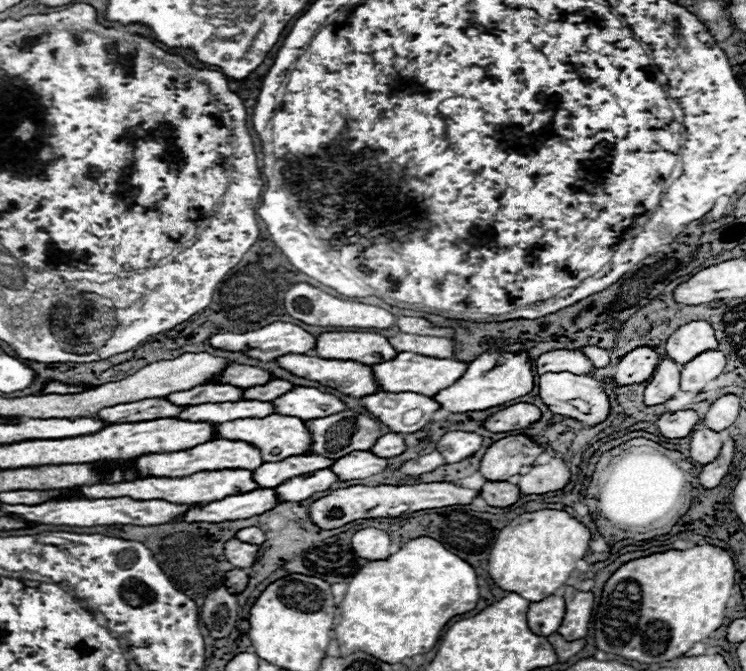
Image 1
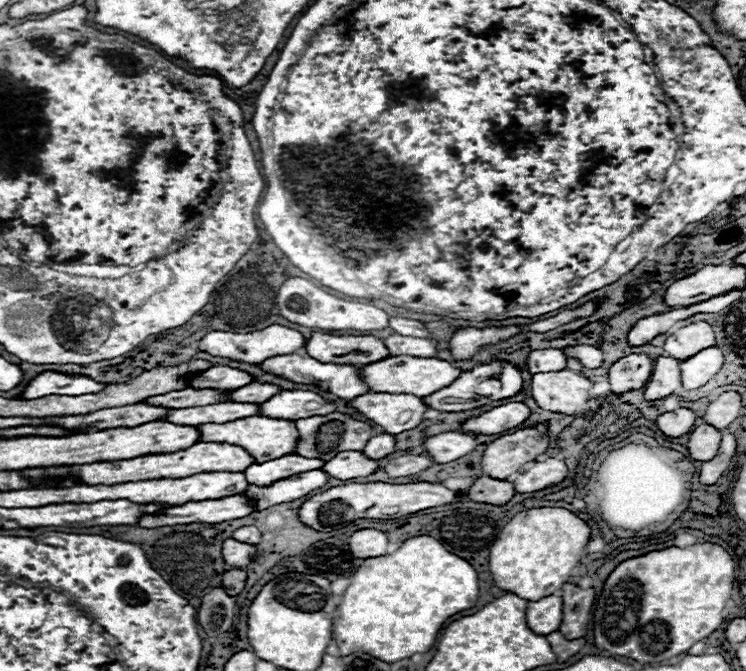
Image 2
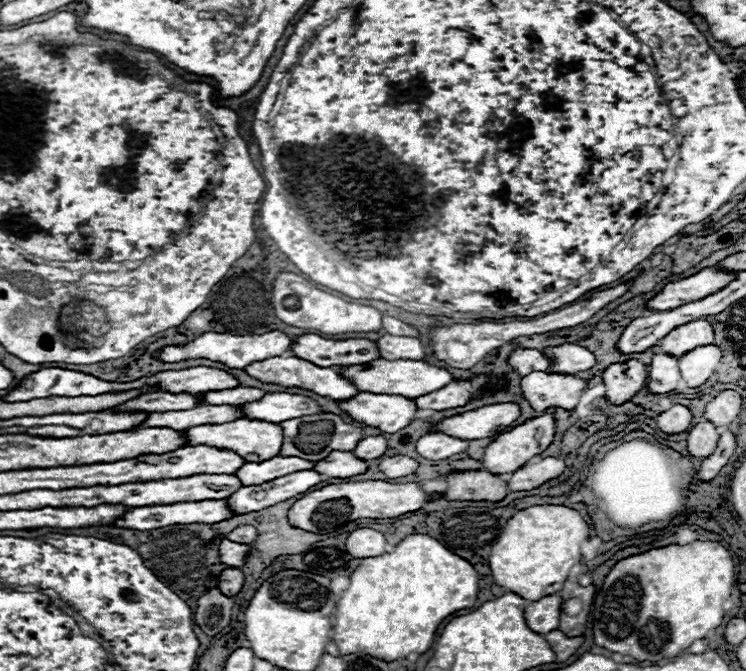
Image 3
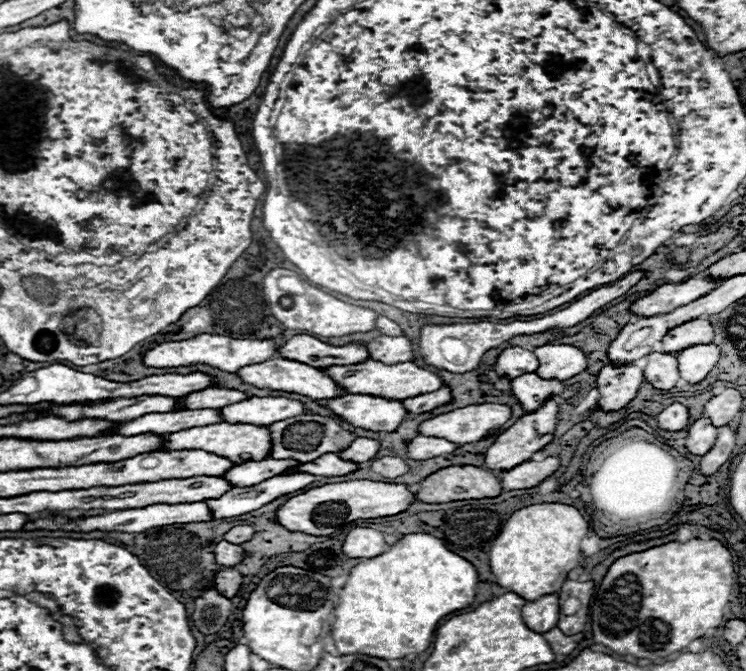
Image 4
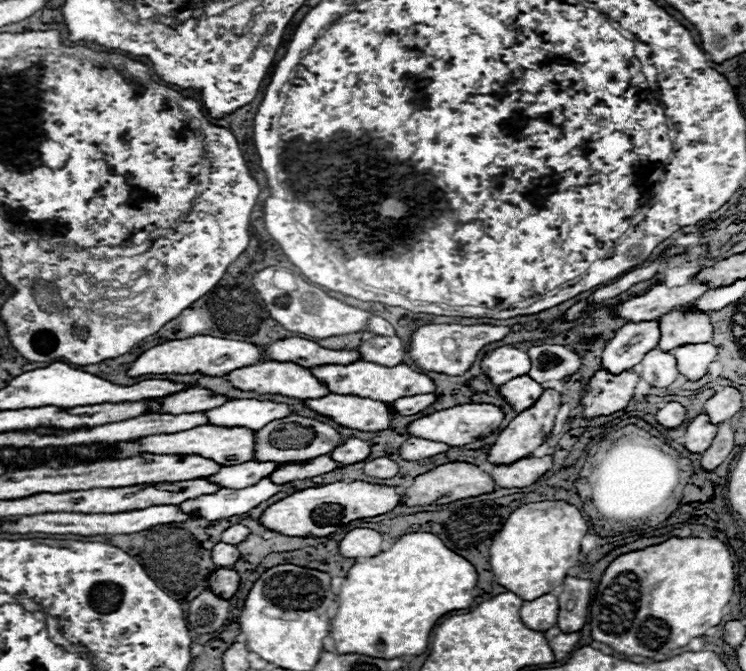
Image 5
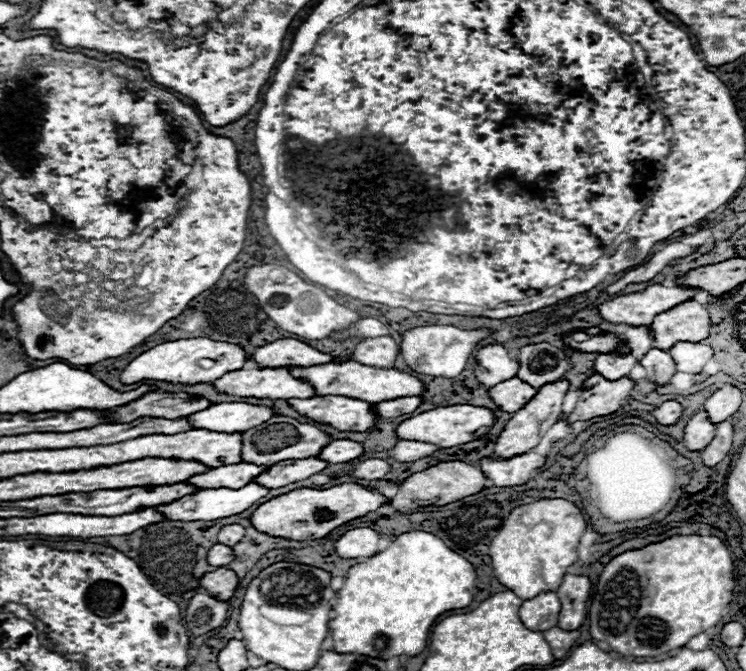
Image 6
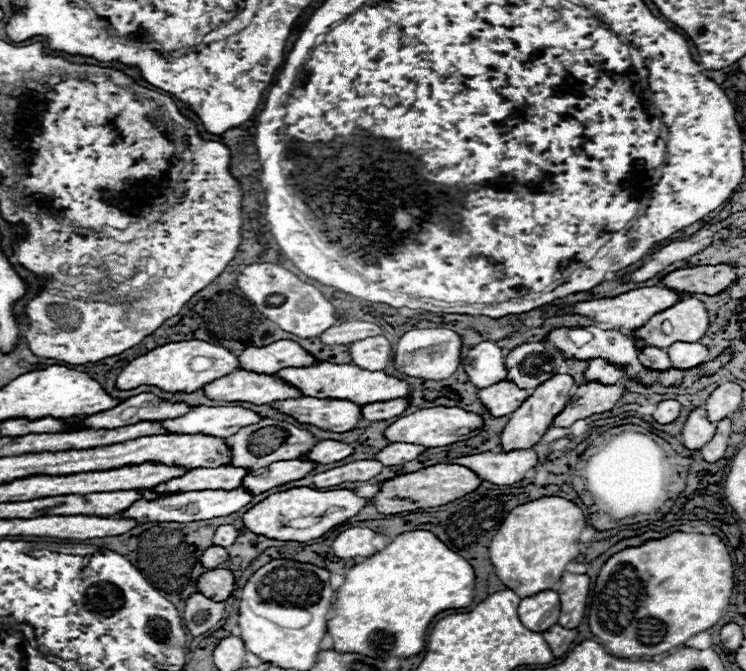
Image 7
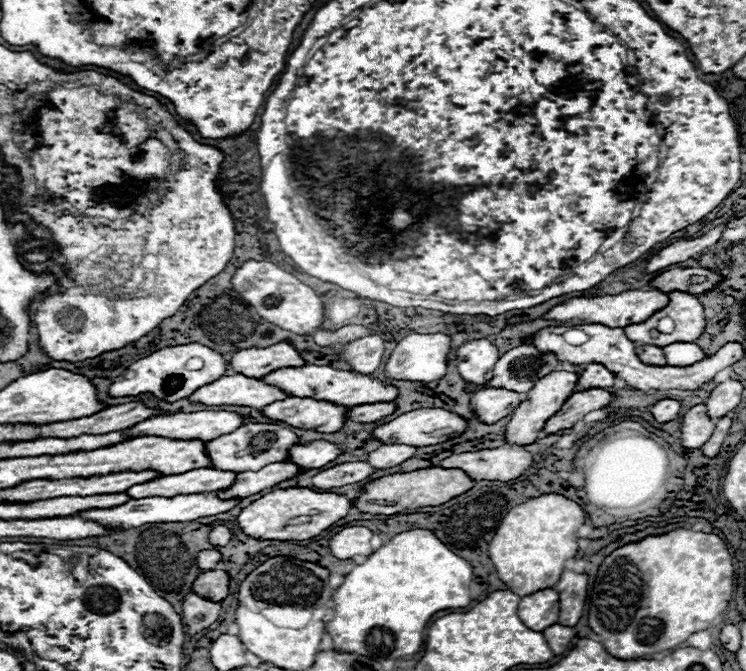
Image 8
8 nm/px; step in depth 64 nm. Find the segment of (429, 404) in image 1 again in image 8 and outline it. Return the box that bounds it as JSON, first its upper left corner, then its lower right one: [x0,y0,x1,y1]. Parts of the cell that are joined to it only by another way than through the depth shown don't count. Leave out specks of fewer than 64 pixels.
[262,398,344,432]

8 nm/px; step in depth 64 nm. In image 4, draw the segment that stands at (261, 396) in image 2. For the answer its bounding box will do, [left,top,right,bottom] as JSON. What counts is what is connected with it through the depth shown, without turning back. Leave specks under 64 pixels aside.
[180,388,248,408]

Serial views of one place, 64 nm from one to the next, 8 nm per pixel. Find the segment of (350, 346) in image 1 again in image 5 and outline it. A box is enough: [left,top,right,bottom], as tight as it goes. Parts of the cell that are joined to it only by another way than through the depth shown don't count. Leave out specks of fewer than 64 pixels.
[262,338,358,368]

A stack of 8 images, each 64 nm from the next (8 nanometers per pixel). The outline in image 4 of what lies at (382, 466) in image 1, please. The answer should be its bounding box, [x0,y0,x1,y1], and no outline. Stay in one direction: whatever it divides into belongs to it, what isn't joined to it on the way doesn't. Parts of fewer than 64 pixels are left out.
[282,452,358,476]

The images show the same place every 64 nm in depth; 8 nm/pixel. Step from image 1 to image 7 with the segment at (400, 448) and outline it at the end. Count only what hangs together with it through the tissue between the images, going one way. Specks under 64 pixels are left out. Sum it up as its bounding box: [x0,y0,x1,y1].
[300,440,354,464]

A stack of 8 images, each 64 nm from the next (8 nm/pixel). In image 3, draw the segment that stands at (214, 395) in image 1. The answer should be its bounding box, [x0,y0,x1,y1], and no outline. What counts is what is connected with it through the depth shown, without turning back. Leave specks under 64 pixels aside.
[114,392,194,412]

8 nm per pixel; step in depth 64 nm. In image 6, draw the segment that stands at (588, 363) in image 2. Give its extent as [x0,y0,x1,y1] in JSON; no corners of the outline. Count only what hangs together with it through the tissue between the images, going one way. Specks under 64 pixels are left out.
[516,344,572,388]

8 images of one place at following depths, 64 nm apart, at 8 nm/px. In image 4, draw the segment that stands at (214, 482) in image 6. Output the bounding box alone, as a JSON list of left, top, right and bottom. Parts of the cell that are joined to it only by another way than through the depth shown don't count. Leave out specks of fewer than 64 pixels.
[222,460,296,488]

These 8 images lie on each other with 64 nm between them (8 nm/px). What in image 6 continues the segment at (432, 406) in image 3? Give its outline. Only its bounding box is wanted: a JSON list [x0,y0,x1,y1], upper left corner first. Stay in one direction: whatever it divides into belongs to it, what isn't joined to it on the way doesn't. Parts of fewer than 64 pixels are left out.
[376,396,422,420]

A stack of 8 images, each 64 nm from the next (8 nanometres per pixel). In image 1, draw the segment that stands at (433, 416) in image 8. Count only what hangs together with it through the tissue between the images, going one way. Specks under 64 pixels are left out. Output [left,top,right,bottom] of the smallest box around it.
[482,402,540,432]

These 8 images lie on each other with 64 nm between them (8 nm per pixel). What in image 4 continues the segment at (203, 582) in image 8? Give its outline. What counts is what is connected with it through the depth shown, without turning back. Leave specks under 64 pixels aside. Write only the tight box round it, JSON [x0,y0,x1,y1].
[214,568,242,598]

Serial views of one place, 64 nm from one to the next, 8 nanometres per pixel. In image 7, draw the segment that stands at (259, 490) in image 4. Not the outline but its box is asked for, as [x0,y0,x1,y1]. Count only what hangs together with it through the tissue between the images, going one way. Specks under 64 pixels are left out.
[116,490,252,522]

